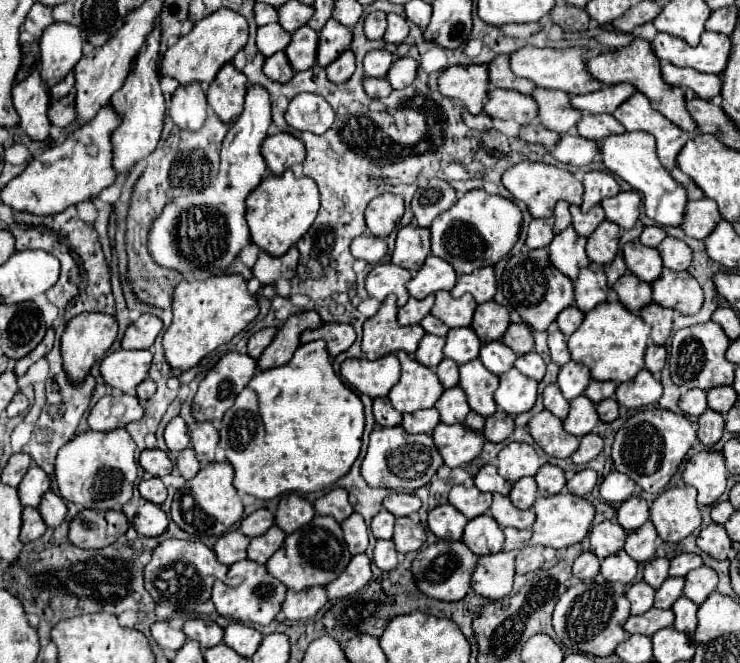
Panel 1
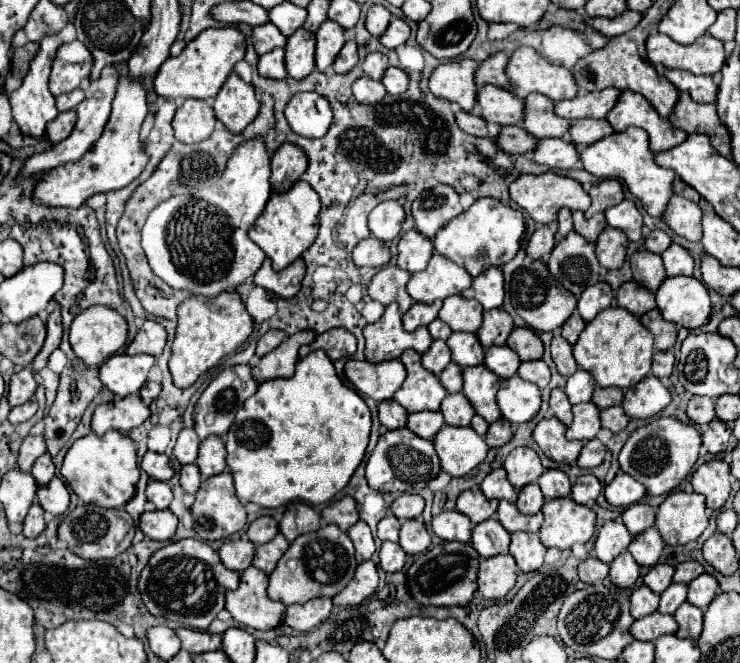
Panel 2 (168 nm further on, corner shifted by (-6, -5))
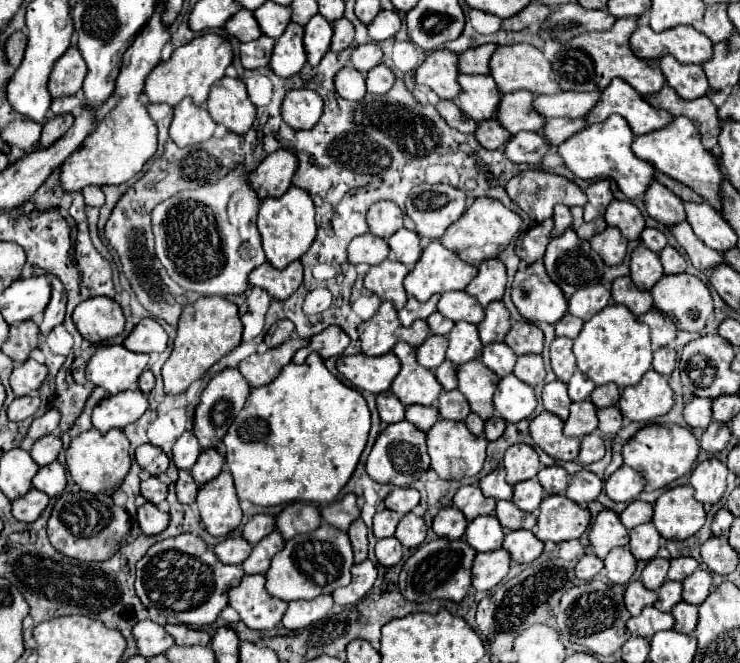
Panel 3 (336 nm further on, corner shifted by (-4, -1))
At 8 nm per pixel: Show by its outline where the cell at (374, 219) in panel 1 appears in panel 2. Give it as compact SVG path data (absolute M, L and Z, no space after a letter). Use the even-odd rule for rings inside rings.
M382 202L370 212L368 228L376 238L380 238L382 242L388 242L400 234L400 226L402 226L404 218L406 218L406 214L404 214L402 204Z

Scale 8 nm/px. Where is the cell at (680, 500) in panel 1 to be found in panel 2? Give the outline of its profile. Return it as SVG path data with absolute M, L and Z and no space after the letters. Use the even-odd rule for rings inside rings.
M672 492L658 506L656 528L662 540L670 546L688 544L696 540L708 526L704 512L704 496L688 492Z

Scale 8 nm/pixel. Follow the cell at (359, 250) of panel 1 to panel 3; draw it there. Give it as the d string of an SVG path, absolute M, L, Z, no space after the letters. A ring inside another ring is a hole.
M362 234L362 236L356 236L350 246L348 246L348 260L352 264L360 264L360 262L366 262L366 264L378 264L382 260L386 260L390 252L390 246L386 240L374 236L374 234Z

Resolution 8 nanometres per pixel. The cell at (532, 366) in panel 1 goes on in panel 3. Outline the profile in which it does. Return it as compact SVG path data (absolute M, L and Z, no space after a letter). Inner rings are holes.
M528 354L528 356L518 356L518 362L514 366L514 374L530 384L530 386L536 386L544 380L546 372L544 372L544 362L542 362L542 356L538 354Z

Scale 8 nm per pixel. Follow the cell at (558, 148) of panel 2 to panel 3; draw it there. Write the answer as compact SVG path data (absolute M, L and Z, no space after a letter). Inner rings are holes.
M518 132L506 142L504 154L510 162L516 164L540 164L548 148L550 146L546 144L544 136L538 132Z

